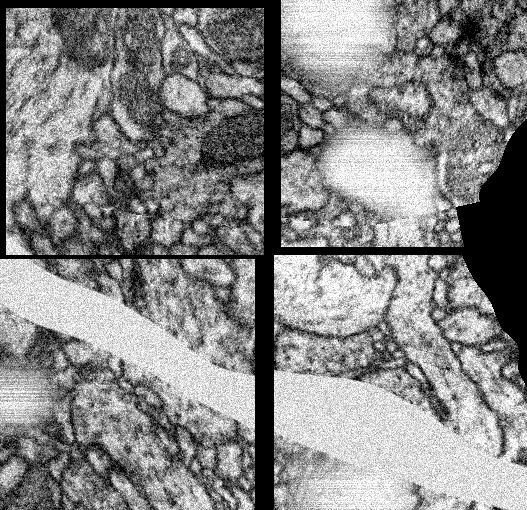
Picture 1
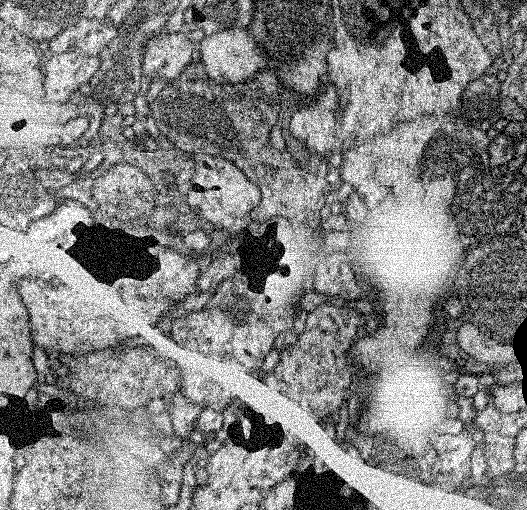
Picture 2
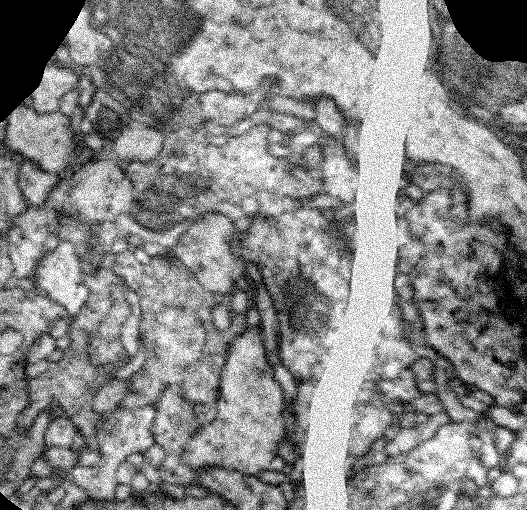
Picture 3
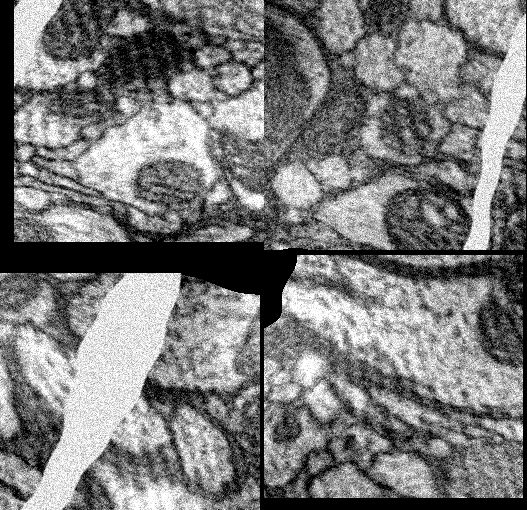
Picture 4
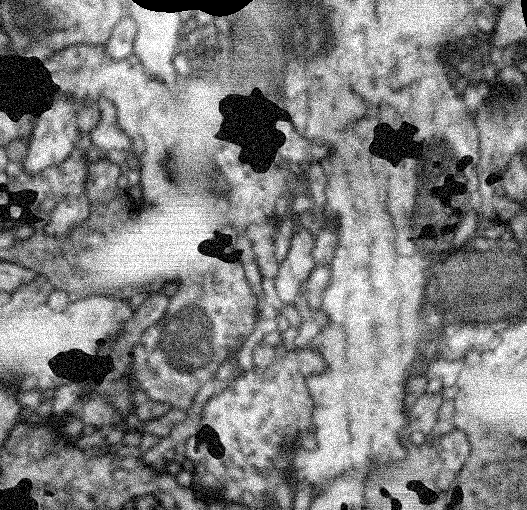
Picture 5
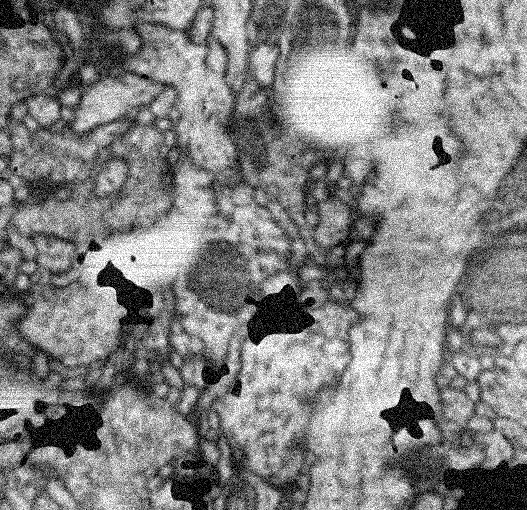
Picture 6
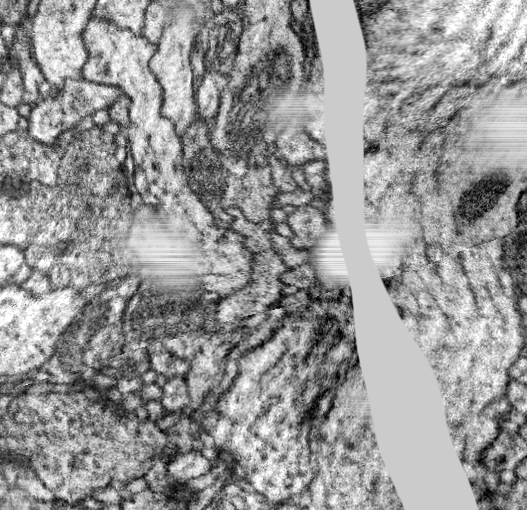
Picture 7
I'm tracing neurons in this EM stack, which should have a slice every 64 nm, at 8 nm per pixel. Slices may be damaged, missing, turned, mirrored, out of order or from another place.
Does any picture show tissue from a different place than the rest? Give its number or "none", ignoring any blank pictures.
4

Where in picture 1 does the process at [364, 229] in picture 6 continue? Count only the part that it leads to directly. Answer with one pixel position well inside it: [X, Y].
[25, 215]

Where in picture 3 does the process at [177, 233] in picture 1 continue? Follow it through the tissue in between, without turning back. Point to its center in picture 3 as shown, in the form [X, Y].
[273, 203]

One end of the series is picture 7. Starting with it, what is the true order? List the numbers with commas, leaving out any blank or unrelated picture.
7, 6, 5, 3, 2, 1

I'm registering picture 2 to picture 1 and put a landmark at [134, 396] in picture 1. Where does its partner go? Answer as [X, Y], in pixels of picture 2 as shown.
[289, 348]

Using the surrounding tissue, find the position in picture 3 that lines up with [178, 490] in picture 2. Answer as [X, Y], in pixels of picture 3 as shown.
[481, 420]

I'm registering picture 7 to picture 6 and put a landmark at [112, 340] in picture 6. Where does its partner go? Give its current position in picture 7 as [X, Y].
[49, 353]

